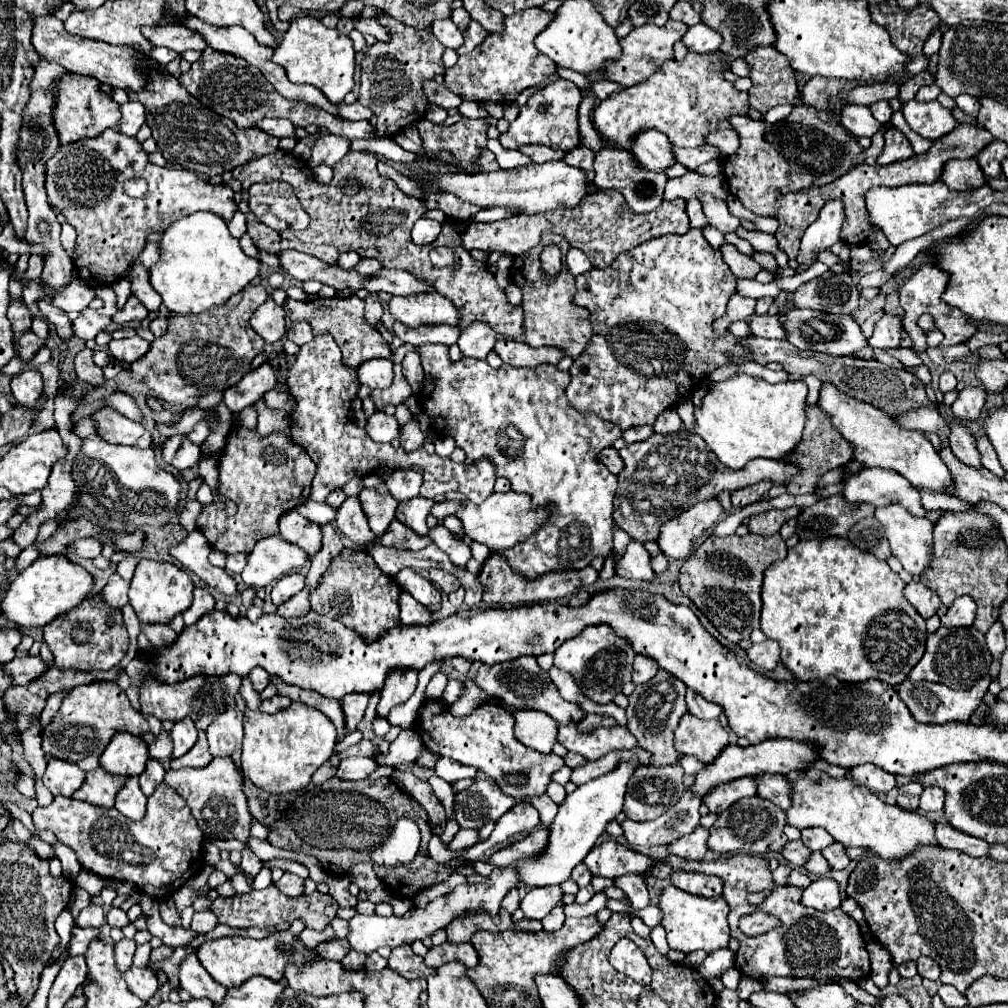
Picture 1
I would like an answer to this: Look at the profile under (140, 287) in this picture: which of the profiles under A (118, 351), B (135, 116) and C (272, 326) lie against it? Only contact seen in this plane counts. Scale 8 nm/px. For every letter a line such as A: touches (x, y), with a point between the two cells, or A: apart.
A: apart
B: apart
C: apart

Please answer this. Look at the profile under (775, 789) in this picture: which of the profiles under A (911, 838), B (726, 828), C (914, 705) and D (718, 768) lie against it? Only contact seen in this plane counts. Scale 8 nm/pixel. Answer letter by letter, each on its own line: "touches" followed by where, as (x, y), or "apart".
A: touches (789, 796)
B: touches (772, 802)
C: apart
D: touches (772, 773)

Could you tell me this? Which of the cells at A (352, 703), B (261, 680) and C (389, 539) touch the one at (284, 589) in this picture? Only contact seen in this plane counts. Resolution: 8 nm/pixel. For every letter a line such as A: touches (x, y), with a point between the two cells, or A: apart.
A: apart
B: apart
C: apart

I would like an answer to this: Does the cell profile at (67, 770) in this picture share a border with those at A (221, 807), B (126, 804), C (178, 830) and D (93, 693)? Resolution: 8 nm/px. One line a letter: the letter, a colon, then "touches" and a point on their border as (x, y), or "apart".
A: apart
B: apart
C: touches (63, 795)
D: touches (62, 759)

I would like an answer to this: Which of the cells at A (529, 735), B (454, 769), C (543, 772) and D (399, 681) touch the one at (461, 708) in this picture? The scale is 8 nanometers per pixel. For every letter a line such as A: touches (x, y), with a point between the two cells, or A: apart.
A: apart
B: apart
C: touches (467, 715)
D: apart

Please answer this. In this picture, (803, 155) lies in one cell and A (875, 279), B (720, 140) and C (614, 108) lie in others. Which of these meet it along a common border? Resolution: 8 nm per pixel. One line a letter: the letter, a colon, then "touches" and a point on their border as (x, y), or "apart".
A: apart
B: touches (737, 138)
C: touches (735, 115)

